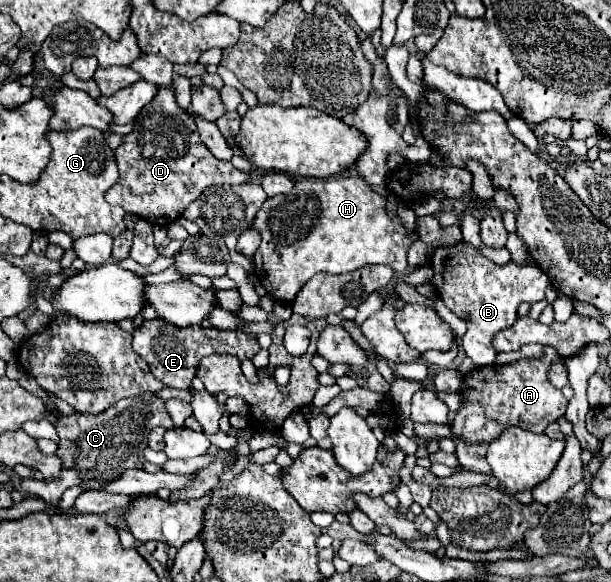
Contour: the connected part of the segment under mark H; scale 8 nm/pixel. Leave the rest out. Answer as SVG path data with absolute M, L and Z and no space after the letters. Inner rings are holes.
M308 177L294 183L292 191L302 193L266 199L254 219L254 227L262 231L254 273L262 279L274 279L274 285L264 285L270 297L292 303L304 283L320 271L350 273L364 265L388 265L396 273L406 269L408 249L418 241L418 231L408 235L402 221L386 213L386 197L372 191L362 177ZM304 197L312 199L314 211L300 211Z

